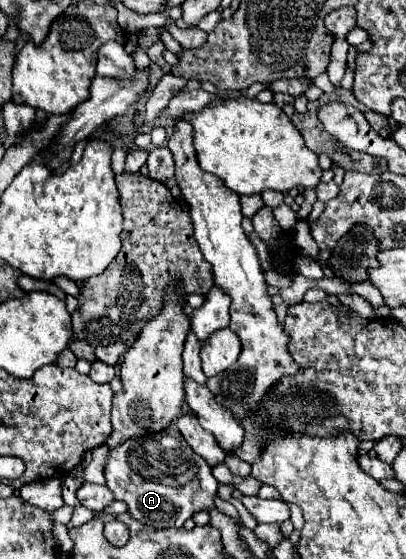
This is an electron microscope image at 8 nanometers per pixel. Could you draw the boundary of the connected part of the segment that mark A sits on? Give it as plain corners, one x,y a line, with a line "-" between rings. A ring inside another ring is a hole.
176,425
158,433
128,439
110,449
104,477
106,487
114,497
128,503
132,517
156,529
184,527
194,513
214,509
214,497
218,495
218,481
214,479
210,465
186,445
186,439

